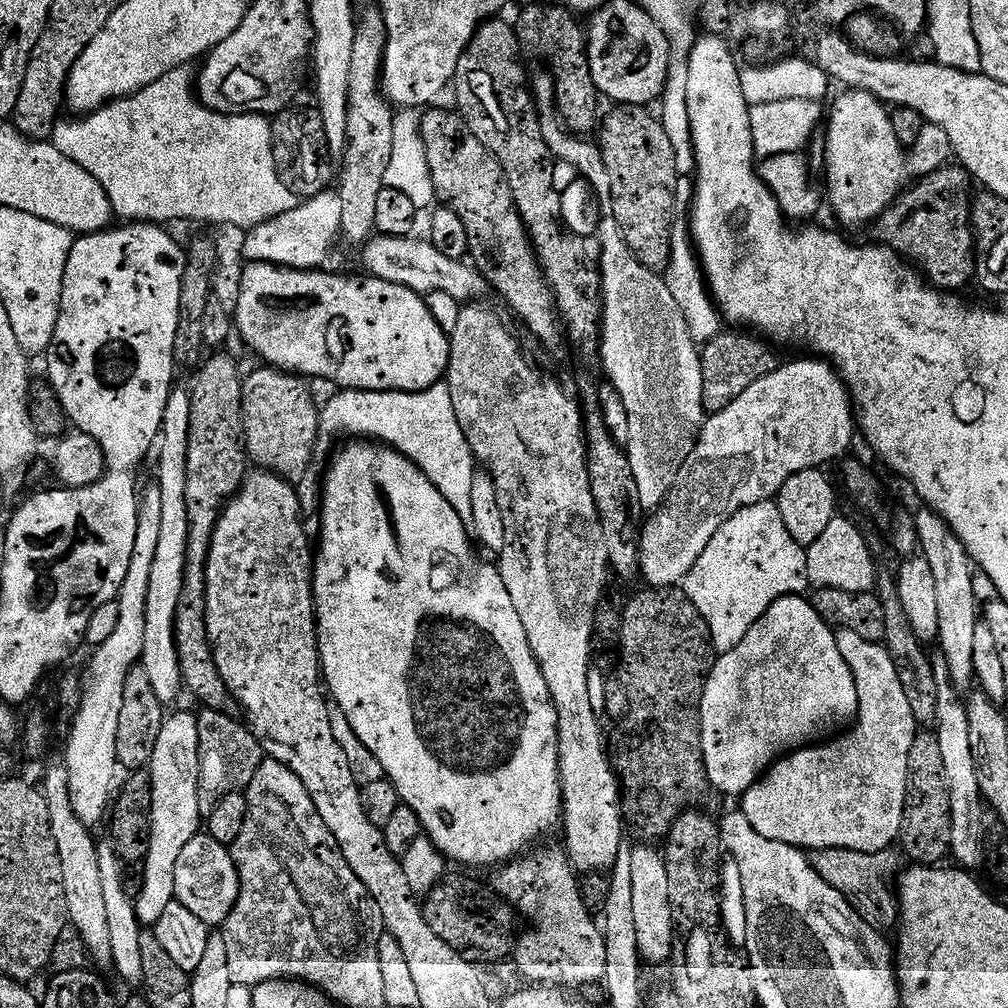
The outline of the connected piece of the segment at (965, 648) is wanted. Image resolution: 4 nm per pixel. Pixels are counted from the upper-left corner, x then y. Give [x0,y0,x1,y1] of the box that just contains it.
[915,506,982,690]

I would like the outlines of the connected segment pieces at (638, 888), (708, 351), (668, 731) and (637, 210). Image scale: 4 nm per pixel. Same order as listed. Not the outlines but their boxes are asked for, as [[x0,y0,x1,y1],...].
[[631,846,676,965],[700,330,778,413],[614,587,714,842],[598,106,675,270]]

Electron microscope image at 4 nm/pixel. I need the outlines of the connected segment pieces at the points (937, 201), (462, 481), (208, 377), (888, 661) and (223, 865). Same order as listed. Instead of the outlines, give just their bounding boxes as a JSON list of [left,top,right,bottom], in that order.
[[874,162,976,290],[320,382,478,522],[176,354,250,710],[742,630,918,852],[174,834,240,926]]

